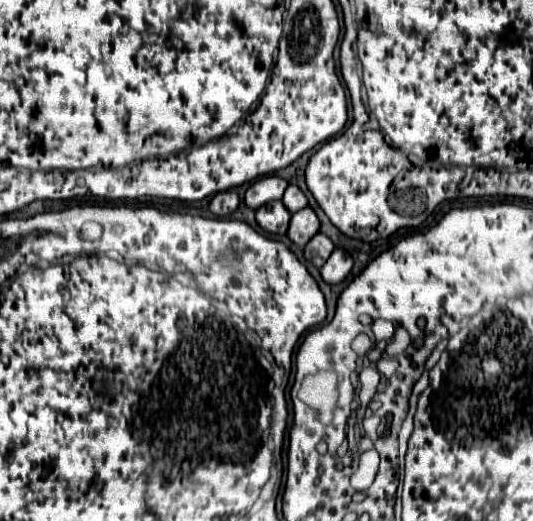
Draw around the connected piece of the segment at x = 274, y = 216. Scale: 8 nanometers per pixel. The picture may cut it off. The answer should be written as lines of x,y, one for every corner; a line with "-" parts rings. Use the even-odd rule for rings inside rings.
282,200
268,202
268,204
260,206
260,210
256,210
258,224
266,232
272,232
272,234
286,234
288,232
288,224
290,224
290,216
292,214
282,204

